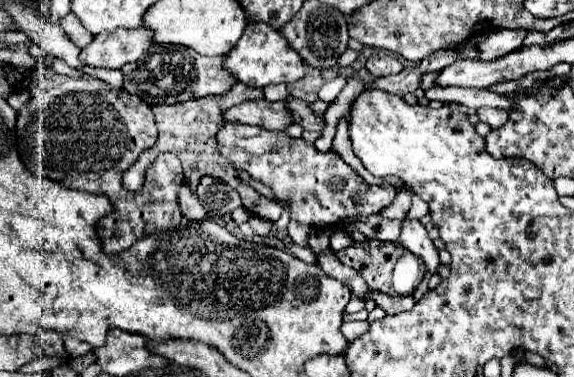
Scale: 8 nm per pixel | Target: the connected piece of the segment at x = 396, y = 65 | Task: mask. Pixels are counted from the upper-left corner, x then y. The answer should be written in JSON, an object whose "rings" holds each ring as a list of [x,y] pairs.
{"rings":[[[376,52],[376,54],[372,54],[372,56],[368,58],[366,68],[368,68],[368,72],[370,72],[372,76],[380,78],[380,76],[398,74],[404,66],[402,66],[402,62],[400,62],[394,54],[390,54],[390,52]]]}

